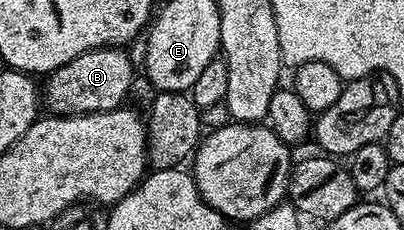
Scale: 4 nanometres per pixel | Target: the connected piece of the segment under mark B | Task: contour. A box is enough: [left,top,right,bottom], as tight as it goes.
[43,46,133,115]

